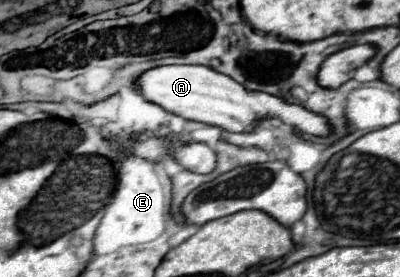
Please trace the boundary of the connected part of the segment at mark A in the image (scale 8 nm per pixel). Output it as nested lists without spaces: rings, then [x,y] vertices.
[[[160,65],[144,71],[136,79],[136,87],[140,89],[142,97],[150,103],[160,105],[168,113],[180,115],[190,121],[202,121],[224,131],[250,131],[258,119],[268,115],[280,117],[284,123],[292,125],[294,129],[308,133],[308,135],[328,135],[330,127],[322,115],[306,111],[300,105],[290,105],[284,99],[268,93],[254,93],[244,89],[240,83],[214,71],[212,67],[204,65]]]

